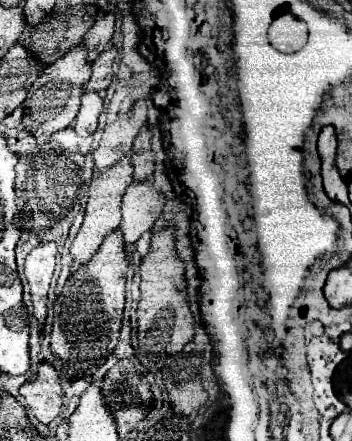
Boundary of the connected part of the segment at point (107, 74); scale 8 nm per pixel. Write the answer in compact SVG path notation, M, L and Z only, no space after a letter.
M114 49L104 51L94 63L92 63L92 75L90 81L84 85L84 91L104 91L108 89L112 81L112 61L116 57Z

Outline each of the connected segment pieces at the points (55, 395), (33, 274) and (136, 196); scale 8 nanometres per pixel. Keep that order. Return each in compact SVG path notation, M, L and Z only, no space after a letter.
M40 363L36 377L20 387L20 395L26 399L34 417L40 423L50 423L60 415L62 409L62 387L58 383L58 373L52 365Z
M42 243L34 247L24 261L24 275L30 285L33 315L40 323L47 317L47 295L50 277L56 267L56 243Z
M150 181L132 183L122 197L122 223L120 233L124 235L124 245L134 245L146 231L152 229L162 213L164 199L152 187Z

